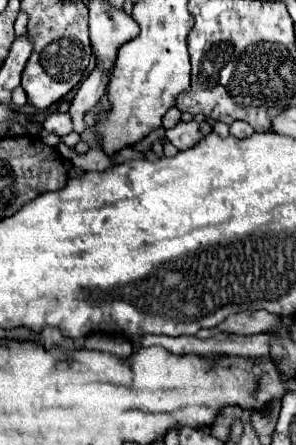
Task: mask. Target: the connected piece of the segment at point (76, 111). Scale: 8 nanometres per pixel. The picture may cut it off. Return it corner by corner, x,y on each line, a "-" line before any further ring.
95,66
91,70
91,74
87,76
87,80
79,86
79,90
73,98
73,104
71,104
71,118
73,118
77,134
81,134
85,130
85,122
83,122
85,112
89,108
93,108
99,102
99,98
105,94
107,80
109,80
109,72

